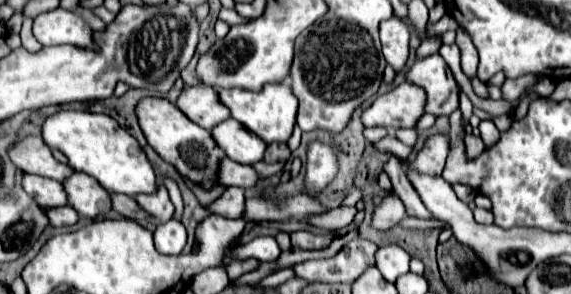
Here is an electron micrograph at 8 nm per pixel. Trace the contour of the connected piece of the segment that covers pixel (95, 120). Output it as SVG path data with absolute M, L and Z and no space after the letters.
M59 111L45 119L43 141L51 149L59 149L75 171L83 171L95 177L109 193L123 193L135 197L139 193L153 195L159 187L157 175L139 147L137 139L131 137L115 119L103 113L87 111Z

